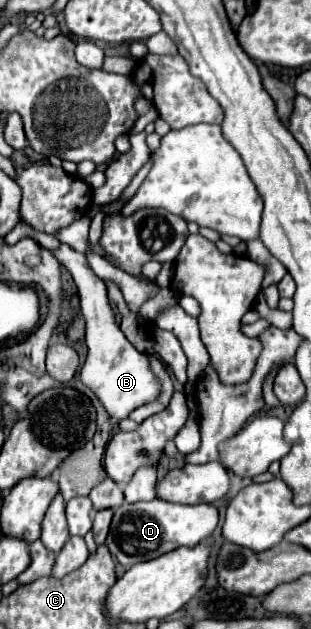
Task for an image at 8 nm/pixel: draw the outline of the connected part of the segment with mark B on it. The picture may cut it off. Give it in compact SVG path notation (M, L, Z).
M60 245L60 249L54 251L54 255L72 273L72 279L78 287L82 313L86 319L88 357L80 369L80 379L100 399L100 403L104 405L110 419L120 423L136 407L154 401L160 395L160 383L150 369L148 357L144 353L136 351L136 347L120 331L120 327L114 319L114 311L110 307L106 283L94 275L94 271L88 267L84 255L72 251L68 245Z

